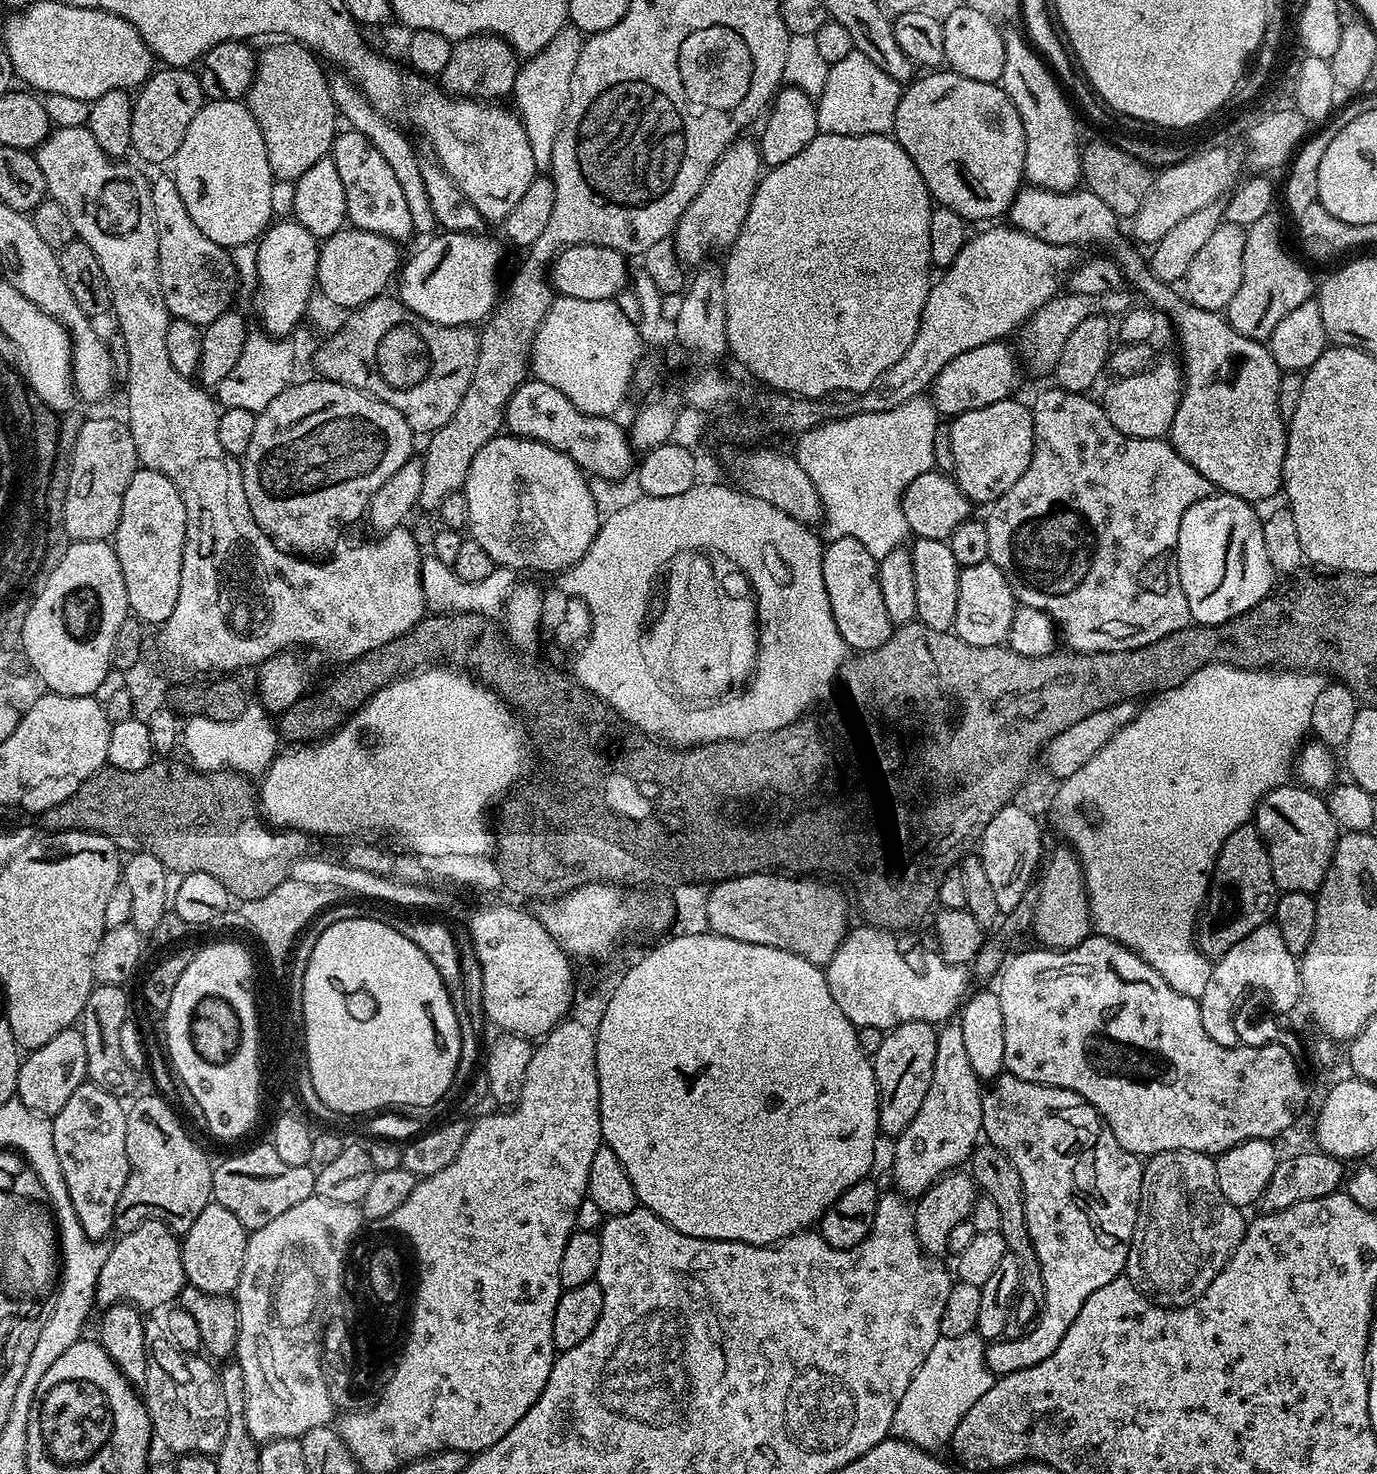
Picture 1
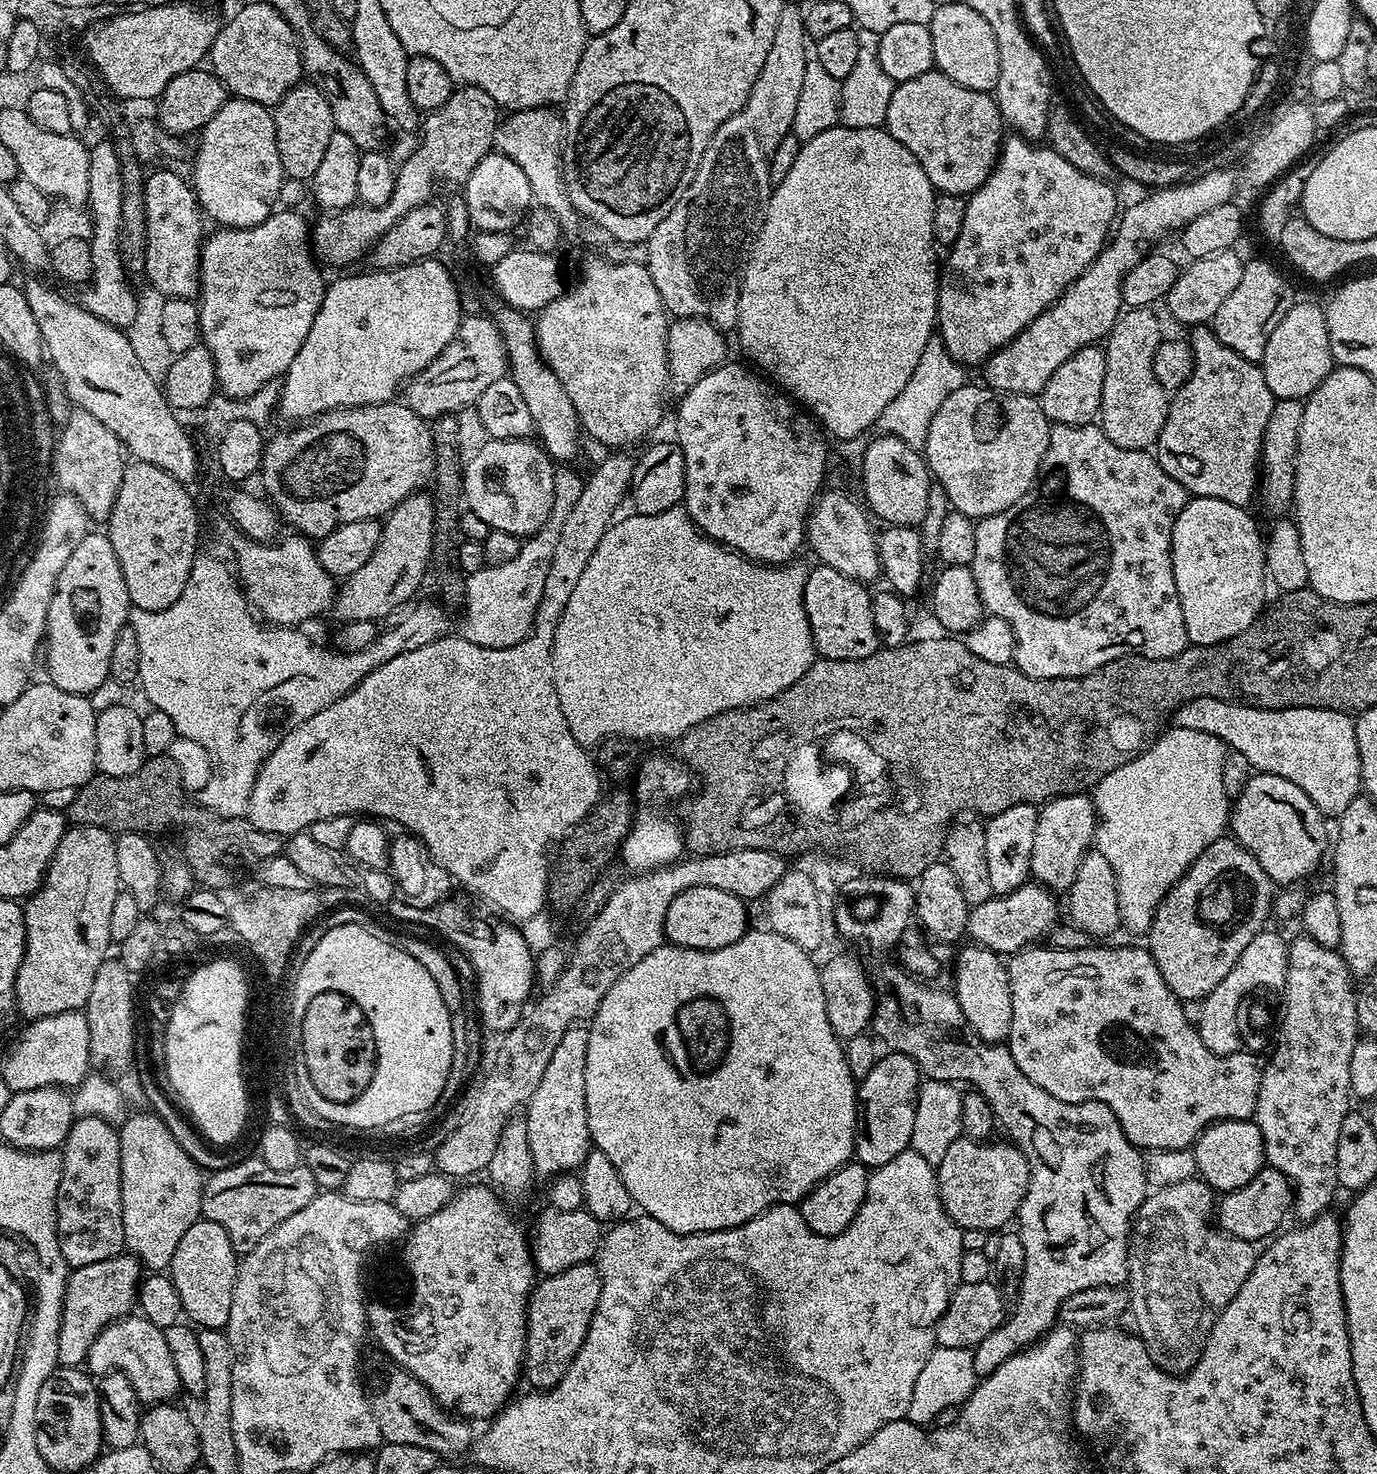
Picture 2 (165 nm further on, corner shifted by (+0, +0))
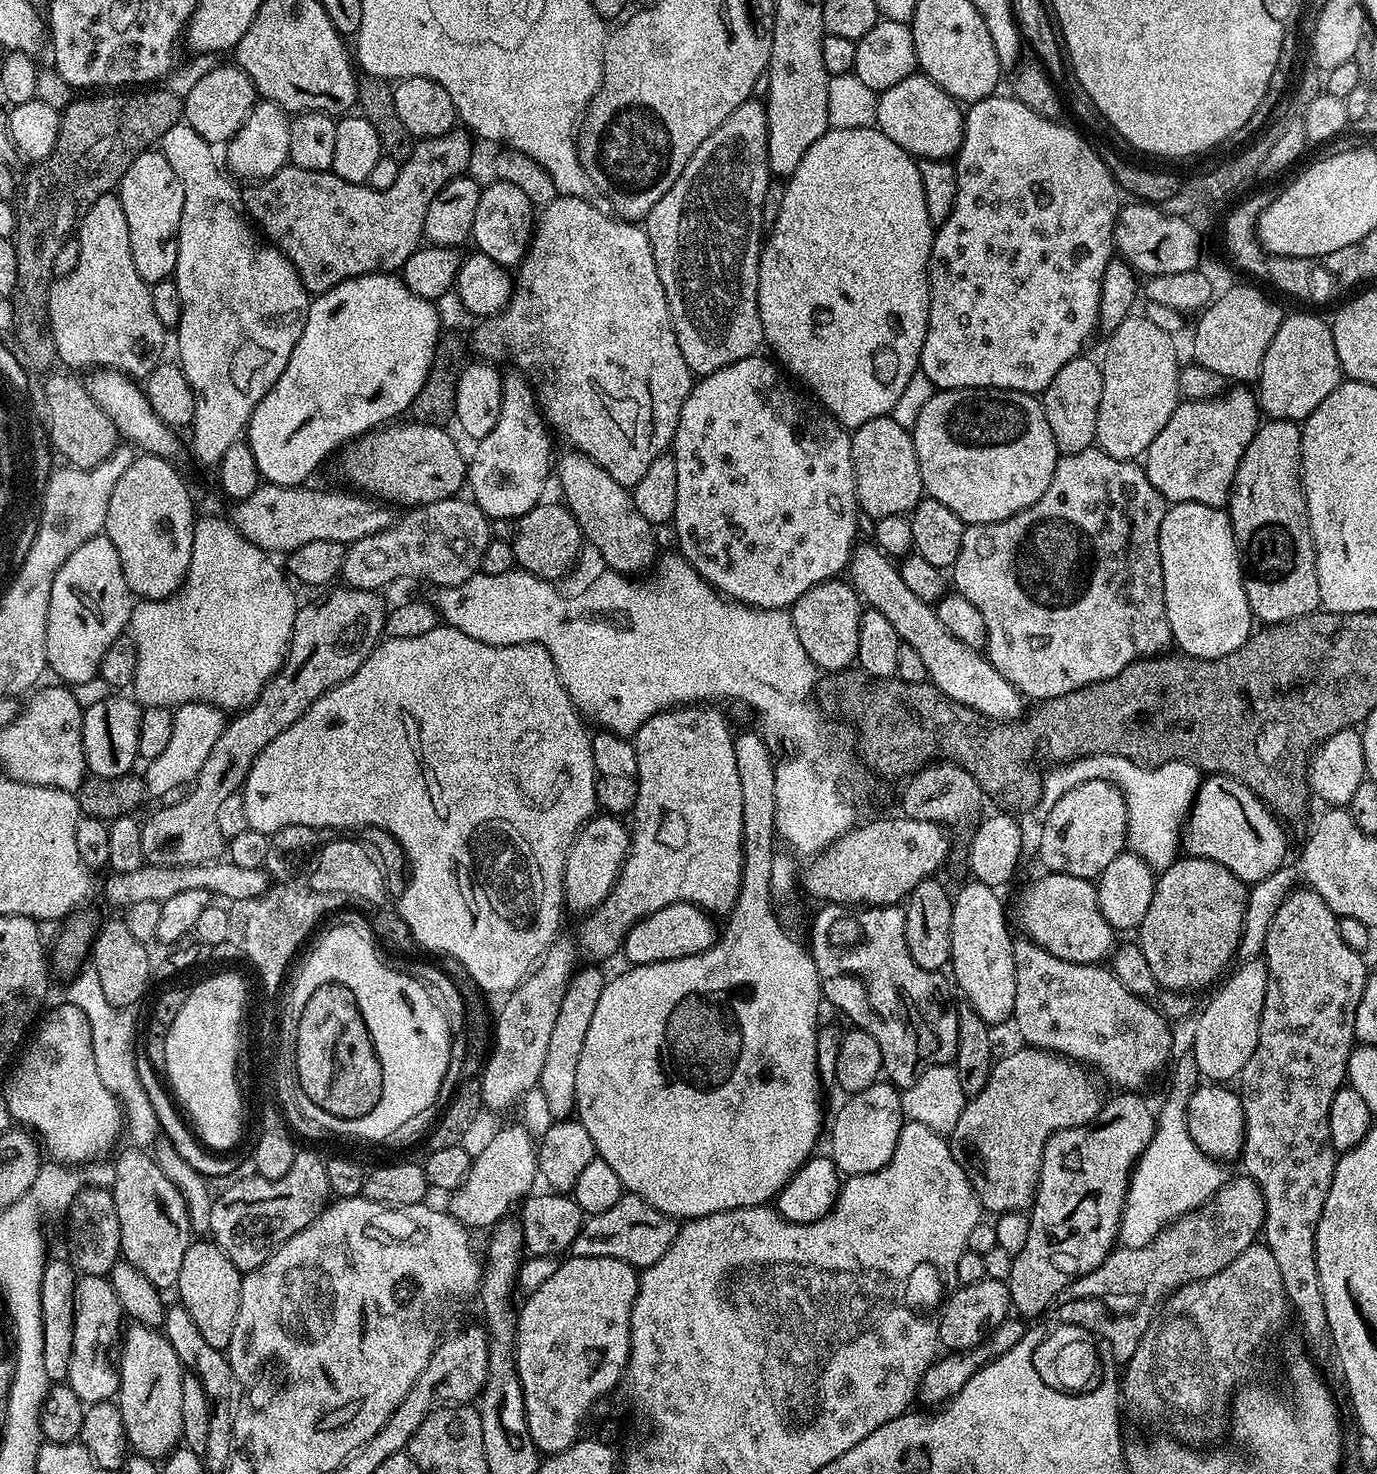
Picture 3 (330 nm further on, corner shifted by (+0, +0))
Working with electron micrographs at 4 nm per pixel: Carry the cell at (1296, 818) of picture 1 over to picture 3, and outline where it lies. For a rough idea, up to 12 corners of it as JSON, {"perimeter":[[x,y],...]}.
{"perimeter":[[1208,774],[1187,855],[1251,886],[1285,867],[1285,825],[1242,782]]}

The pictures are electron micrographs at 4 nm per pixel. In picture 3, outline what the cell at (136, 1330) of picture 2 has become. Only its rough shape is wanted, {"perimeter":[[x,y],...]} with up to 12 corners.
{"perimeter":[[107,1276],[74,1290],[68,1388],[87,1406],[120,1391],[125,1319]]}

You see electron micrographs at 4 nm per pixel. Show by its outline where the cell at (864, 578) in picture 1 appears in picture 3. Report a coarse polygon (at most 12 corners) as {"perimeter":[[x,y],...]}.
{"perimeter":[[822,582],[790,611],[817,669],[856,664],[862,601]]}

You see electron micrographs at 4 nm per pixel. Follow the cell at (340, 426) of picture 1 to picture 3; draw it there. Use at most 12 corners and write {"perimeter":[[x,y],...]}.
{"perimeter":[[441,425],[357,436],[340,468],[393,505],[453,499],[465,453]]}

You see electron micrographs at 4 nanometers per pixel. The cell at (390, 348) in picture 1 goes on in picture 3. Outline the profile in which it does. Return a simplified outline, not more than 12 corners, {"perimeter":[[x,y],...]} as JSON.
{"perimeter":[[558,194],[508,307],[555,435],[634,486],[694,374],[639,223]]}

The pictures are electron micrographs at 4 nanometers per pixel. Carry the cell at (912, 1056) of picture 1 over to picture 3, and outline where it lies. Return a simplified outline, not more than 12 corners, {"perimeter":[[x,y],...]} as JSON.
{"perimeter":[[891,1082],[853,1092],[832,1120],[845,1177],[882,1170],[906,1119]]}

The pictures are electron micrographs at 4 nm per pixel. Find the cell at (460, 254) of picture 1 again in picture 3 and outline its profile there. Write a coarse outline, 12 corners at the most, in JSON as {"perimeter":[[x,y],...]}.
{"perimeter":[[367,272],[309,303],[248,419],[267,483],[411,409],[437,305]]}

